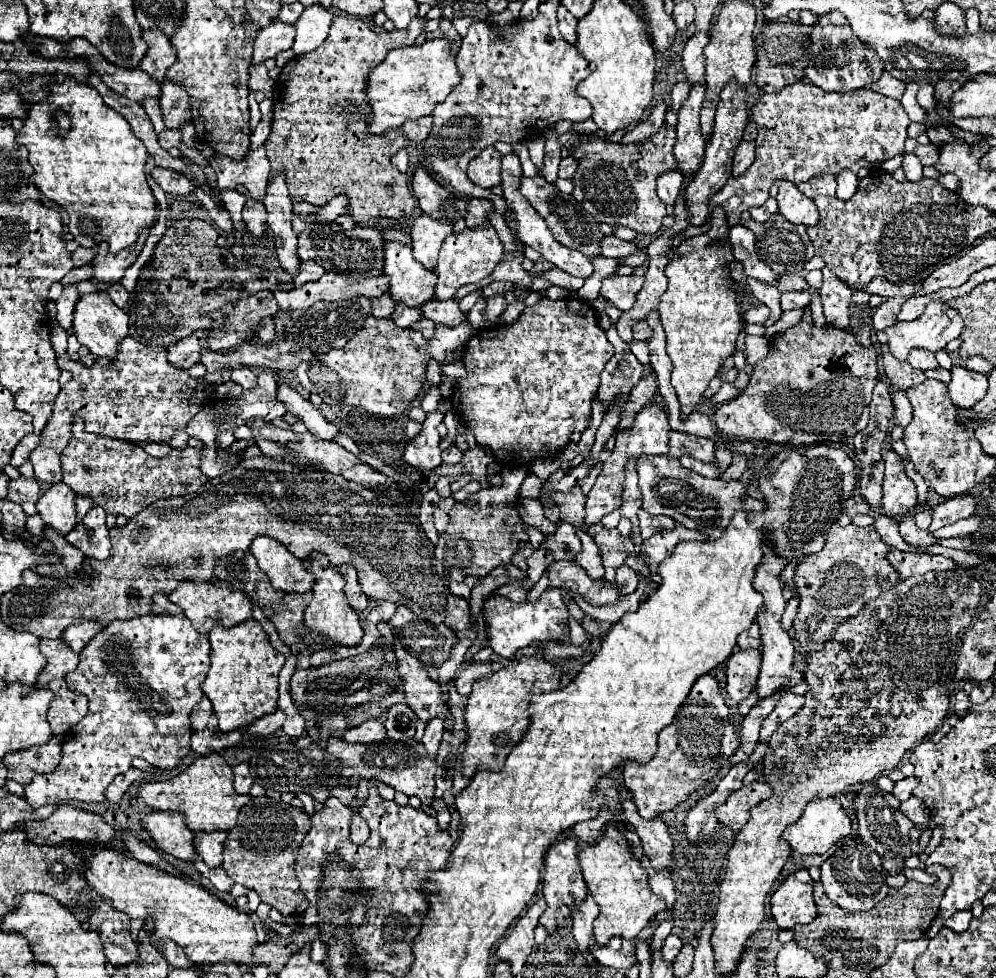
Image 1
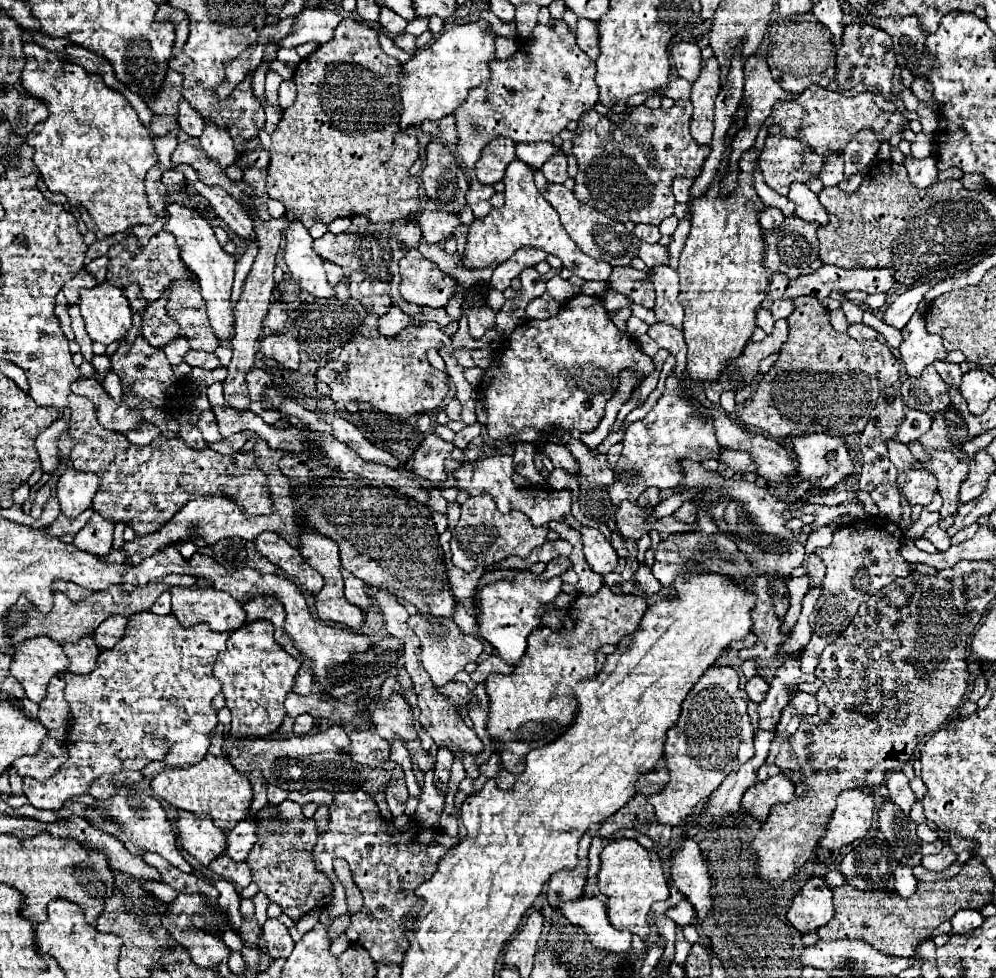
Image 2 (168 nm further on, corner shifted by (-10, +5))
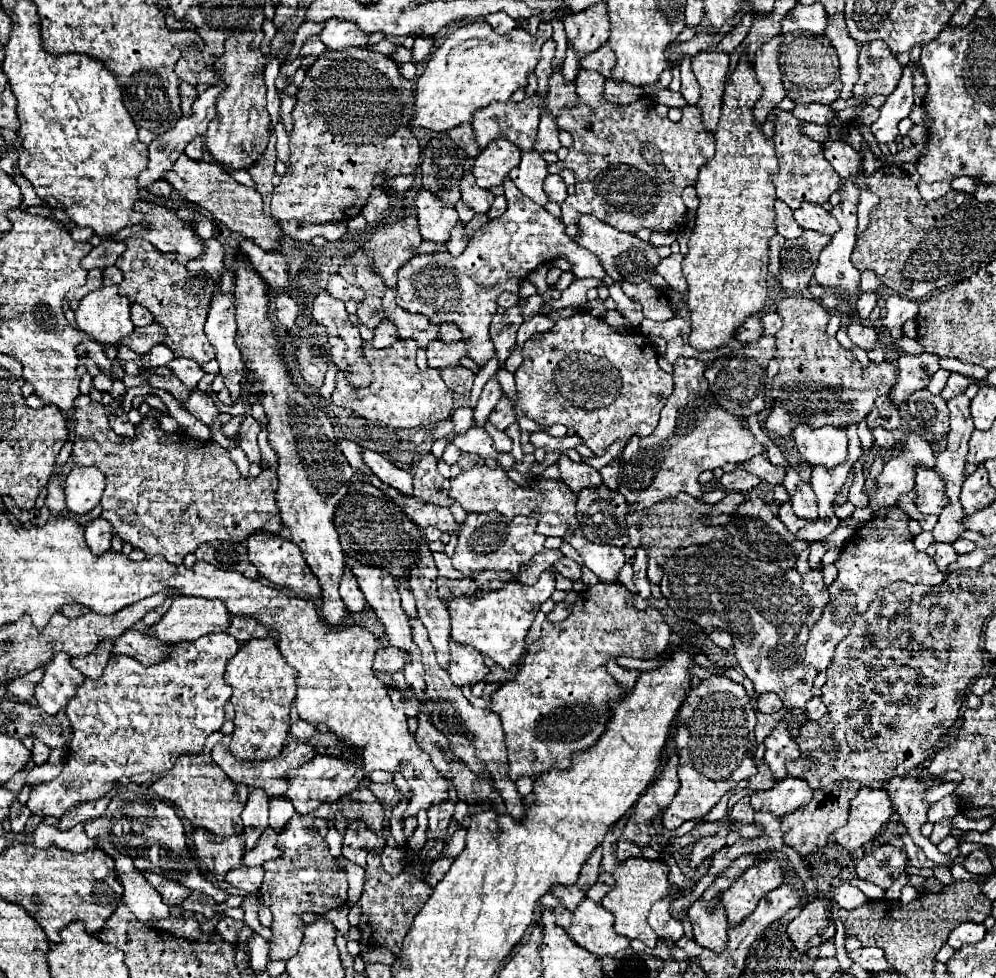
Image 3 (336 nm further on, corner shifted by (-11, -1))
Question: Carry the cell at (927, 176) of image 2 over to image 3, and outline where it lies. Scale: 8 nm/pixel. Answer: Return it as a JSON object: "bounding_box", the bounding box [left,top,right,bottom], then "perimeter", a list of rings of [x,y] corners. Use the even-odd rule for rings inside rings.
{"bounding_box":[919,181,951,201],"perimeter":[[[921,181],[919,185],[919,193],[923,199],[927,201],[933,201],[933,199],[939,199],[943,195],[947,195],[951,191],[951,183],[949,181],[935,181],[935,183],[925,183]]]}

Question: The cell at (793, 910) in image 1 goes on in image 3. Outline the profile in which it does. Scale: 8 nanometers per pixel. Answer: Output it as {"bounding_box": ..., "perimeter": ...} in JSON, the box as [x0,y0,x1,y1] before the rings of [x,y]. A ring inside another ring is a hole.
{"bounding_box":[787,899,835,953],"perimeter":[[[815,899],[807,903],[787,925],[787,937],[801,953],[807,953],[811,947],[833,939],[833,935],[835,923],[831,919],[831,903],[827,899]]]}

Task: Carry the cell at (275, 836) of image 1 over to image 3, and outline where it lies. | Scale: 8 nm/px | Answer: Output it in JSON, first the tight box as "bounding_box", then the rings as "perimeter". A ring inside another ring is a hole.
{"bounding_box":[259,815,347,961],"perimeter":[[[295,815],[285,825],[285,829],[279,831],[277,843],[279,843],[279,849],[281,849],[281,857],[267,861],[263,865],[265,867],[265,879],[263,879],[259,893],[261,893],[263,905],[267,905],[273,913],[273,923],[271,923],[273,937],[267,941],[271,961],[277,961],[277,959],[287,961],[299,949],[299,943],[303,939],[303,929],[305,929],[305,923],[301,921],[301,913],[327,913],[331,909],[345,905],[345,901],[347,901],[347,875],[345,875],[343,867],[329,855],[329,851],[323,849],[325,839],[319,835],[313,819],[315,819],[315,815]]]}

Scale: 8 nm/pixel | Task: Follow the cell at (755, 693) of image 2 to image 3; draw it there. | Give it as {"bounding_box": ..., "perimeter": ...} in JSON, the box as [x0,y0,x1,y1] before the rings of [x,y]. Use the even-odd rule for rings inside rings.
{"bounding_box":[757,693,783,713],"perimeter":[[[763,693],[763,695],[759,695],[759,699],[757,699],[757,709],[761,711],[761,713],[775,713],[775,711],[779,711],[783,707],[783,703],[781,703],[781,699],[775,695],[775,693]]]}

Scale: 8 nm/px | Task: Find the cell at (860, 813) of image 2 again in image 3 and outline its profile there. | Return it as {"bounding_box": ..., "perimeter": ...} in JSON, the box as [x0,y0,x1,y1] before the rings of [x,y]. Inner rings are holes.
{"bounding_box":[835,787,895,851],"perimeter":[[[863,787],[851,801],[851,813],[847,825],[835,831],[835,841],[839,849],[855,851],[867,841],[873,841],[883,825],[891,819],[895,807],[885,789]]]}

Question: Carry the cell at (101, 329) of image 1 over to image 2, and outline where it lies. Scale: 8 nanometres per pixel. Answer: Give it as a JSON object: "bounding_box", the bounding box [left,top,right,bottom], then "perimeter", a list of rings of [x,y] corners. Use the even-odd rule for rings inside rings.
{"bounding_box":[80,283,132,345],"perimeter":[[[100,283],[80,293],[80,313],[86,323],[86,333],[92,341],[110,345],[126,337],[132,329],[132,309],[122,289]]]}

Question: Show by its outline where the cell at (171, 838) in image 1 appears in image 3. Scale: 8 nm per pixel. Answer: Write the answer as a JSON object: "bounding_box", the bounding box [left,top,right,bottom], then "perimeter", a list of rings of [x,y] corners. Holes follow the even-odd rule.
{"bounding_box":[193,827,245,879],"perimeter":[[[199,827],[193,833],[193,843],[197,857],[203,859],[219,879],[225,879],[227,871],[241,867],[245,855],[245,839],[241,835],[217,837]]]}

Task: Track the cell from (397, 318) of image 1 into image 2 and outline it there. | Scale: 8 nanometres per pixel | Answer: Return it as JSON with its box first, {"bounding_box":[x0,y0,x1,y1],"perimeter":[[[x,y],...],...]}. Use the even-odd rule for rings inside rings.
{"bounding_box":[378,305,412,337],"perimeter":[[[392,305],[390,311],[384,317],[380,317],[380,321],[378,321],[380,329],[378,331],[388,337],[388,335],[396,335],[400,329],[408,327],[410,323],[412,323],[412,317],[406,315],[398,305]]]}

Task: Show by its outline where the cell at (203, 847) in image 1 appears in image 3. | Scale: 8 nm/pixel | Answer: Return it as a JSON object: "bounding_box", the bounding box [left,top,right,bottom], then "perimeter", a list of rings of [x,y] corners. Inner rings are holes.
{"bounding_box":[243,829,281,865],"perimeter":[[[267,829],[263,831],[263,835],[259,837],[259,843],[255,845],[255,851],[247,851],[243,857],[245,865],[263,865],[265,861],[277,859],[281,855],[281,851],[277,849],[277,831],[275,829]]]}

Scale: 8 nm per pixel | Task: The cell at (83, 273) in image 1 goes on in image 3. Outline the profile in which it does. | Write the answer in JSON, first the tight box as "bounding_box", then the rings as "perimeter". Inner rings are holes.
{"bounding_box":[103,267,123,285],"perimeter":[[[109,267],[109,269],[105,269],[103,271],[105,273],[105,285],[119,285],[121,281],[123,281],[123,273],[121,273],[121,269],[119,267]]]}

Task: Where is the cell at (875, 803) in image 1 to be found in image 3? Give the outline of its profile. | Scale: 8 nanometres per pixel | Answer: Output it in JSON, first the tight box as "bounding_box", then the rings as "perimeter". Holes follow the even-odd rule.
{"bounding_box":[901,835,937,869],"perimeter":[[[903,835],[901,839],[903,839],[903,845],[905,845],[905,853],[909,857],[909,865],[913,865],[913,867],[931,867],[931,869],[937,867],[923,855],[923,851],[913,843],[913,839],[909,835]]]}

